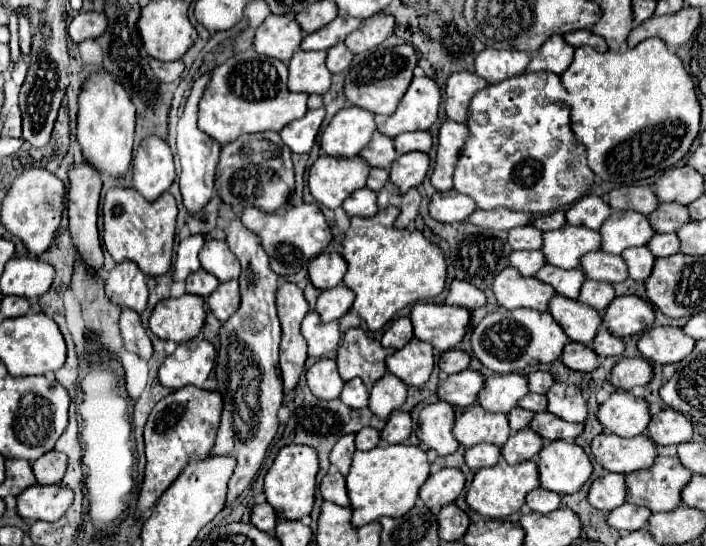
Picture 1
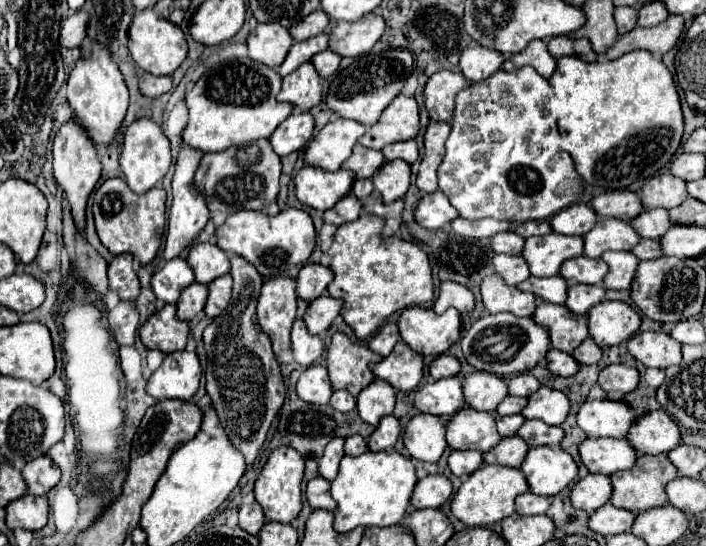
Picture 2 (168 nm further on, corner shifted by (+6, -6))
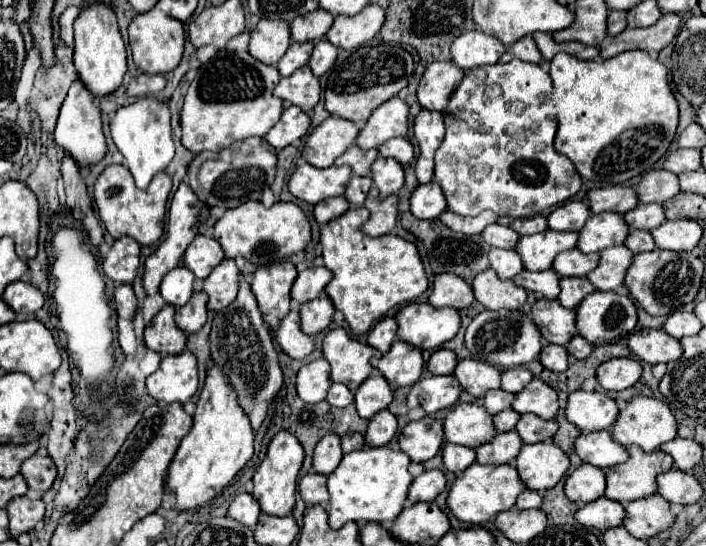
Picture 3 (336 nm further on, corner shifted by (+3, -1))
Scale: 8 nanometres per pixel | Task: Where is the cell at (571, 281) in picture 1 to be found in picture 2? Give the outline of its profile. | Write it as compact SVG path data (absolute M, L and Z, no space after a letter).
M530 276L518 288L522 292L532 292L532 294L544 298L546 302L564 304L566 302L568 284L564 282L562 276L552 276L552 278L536 278L536 276Z

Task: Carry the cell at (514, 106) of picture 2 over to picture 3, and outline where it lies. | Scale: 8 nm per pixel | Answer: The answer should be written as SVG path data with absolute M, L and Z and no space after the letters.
M513 59L509 63L481 65L465 71L461 85L453 91L443 111L447 133L435 151L435 179L445 193L449 211L477 217L481 211L491 209L501 217L523 219L549 211L581 189L581 177L573 163L553 149L557 117L551 91L549 73L537 63Z

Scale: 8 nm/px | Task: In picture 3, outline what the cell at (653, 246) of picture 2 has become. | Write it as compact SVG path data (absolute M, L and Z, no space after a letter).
M631 229L625 243L623 243L627 249L631 249L633 253L641 253L641 251L653 251L655 249L655 243L653 243L653 237L649 231L637 231L637 229Z

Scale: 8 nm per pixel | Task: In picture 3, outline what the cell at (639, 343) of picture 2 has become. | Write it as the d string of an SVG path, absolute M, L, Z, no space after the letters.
M641 329L631 333L629 351L635 359L645 361L649 365L669 363L683 355L679 339L671 337L663 329Z

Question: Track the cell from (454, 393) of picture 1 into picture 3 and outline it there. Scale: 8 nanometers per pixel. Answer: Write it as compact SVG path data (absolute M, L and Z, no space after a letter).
M453 375L423 377L411 387L411 391L407 395L407 407L415 409L417 405L421 405L423 411L427 415L431 415L431 413L437 413L441 409L455 405L461 391L463 389Z

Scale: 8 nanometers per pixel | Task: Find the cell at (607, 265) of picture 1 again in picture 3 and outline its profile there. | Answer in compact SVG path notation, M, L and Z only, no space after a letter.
M571 249L571 251L563 251L555 257L553 269L561 277L581 277L581 275L587 275L589 271L593 271L597 267L597 261L599 261L597 253L585 255L579 249Z

